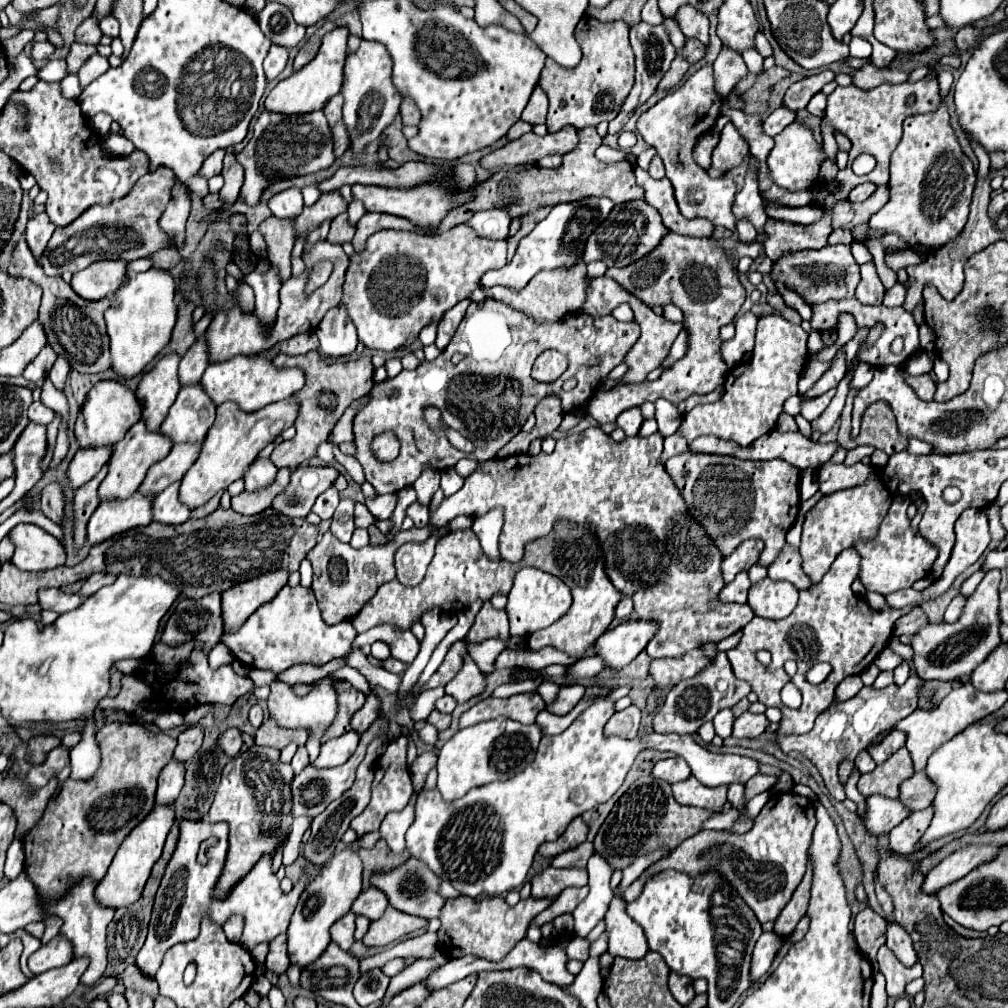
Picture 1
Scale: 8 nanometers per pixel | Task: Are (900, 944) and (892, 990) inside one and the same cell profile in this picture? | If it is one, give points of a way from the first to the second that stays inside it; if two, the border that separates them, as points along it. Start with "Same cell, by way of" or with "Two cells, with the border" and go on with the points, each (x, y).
Two cells, with the border (885, 945), (887, 945), (893, 951), (893, 954), (906, 967), (913, 967), (918, 961)

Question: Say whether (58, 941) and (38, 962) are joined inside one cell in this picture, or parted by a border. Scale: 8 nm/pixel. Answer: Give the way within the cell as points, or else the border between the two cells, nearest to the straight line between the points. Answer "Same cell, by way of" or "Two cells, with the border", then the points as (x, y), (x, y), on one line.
Same cell, by way of (46, 950)

